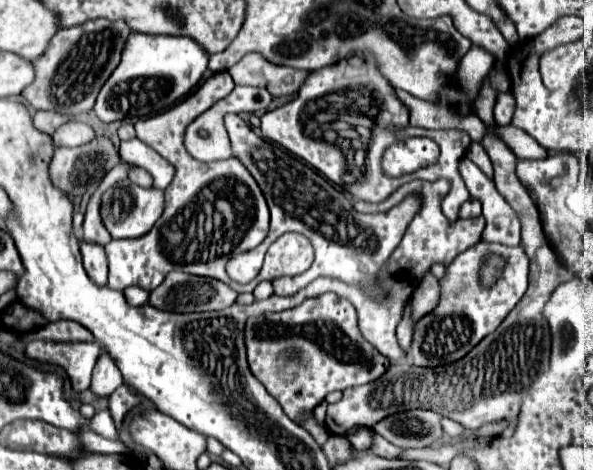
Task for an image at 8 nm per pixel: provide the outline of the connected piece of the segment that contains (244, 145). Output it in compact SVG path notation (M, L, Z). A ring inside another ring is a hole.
M228 113L224 117L224 123L234 155L258 181L268 201L272 215L268 237L272 237L272 243L286 231L300 231L314 245L312 267L296 277L274 279L274 293L290 297L302 291L316 277L338 277L348 285L362 287L376 301L384 301L384 293L376 283L378 273L386 267L386 261L394 253L396 243L400 243L408 223L420 209L420 199L408 197L398 207L386 213L358 213L344 191L336 189L328 179L324 179L318 171L314 171L308 163L304 163L284 147L256 137L250 125L236 113Z

